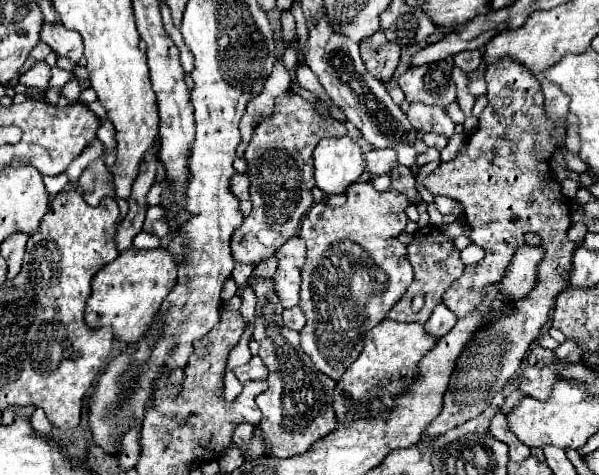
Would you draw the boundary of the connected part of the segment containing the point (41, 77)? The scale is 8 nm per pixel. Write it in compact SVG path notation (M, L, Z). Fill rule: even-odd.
M37 61L29 71L25 71L19 77L19 83L27 85L27 87L33 87L33 89L45 89L47 81L49 81L49 75L51 75L51 67L45 61Z

